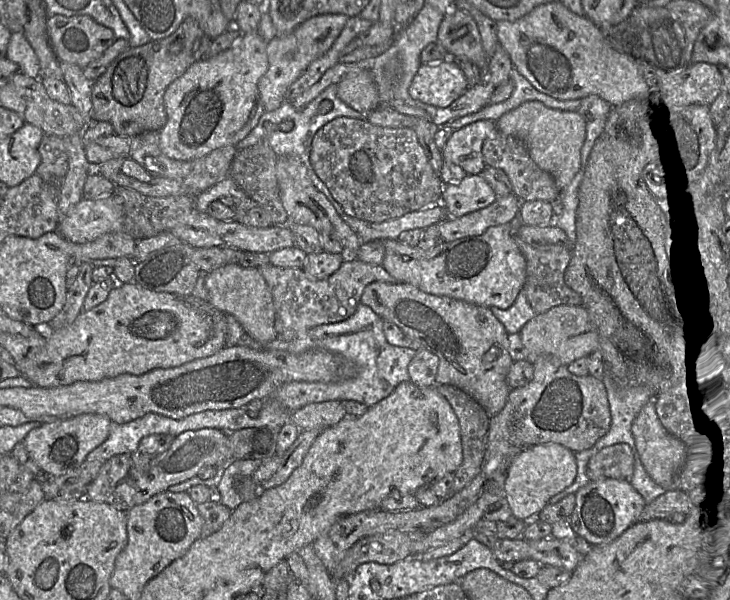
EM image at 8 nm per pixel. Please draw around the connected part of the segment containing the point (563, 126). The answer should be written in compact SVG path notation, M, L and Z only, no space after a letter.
M526 101L496 121L500 133L525 143L532 160L540 169L552 175L561 194L579 171L586 124L587 121L577 111L549 108L540 101Z

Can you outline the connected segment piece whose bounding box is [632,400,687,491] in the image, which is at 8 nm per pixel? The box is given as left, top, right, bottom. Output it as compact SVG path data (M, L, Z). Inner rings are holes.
M654 400L648 401L641 409L632 424L632 434L640 460L648 475L666 491L675 490L673 478L686 460L687 449L681 440L663 427L657 416Z

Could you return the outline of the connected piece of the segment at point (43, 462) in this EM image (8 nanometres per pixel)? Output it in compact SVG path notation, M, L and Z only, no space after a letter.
M82 414L70 419L43 423L32 429L21 442L34 463L49 477L78 469L86 456L109 435L110 419L98 414Z

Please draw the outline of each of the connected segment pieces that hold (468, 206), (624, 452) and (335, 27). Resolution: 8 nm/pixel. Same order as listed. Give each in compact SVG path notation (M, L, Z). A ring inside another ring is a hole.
M468 175L460 182L443 187L441 204L449 217L461 217L483 209L498 196L482 175Z
M624 443L604 447L591 457L587 465L590 482L611 478L630 483L633 475L633 453Z
M321 14L298 25L291 33L270 39L267 43L268 70L258 82L260 98L266 112L273 111L284 102L288 88L305 72L308 66L325 54L343 30L349 16Z

